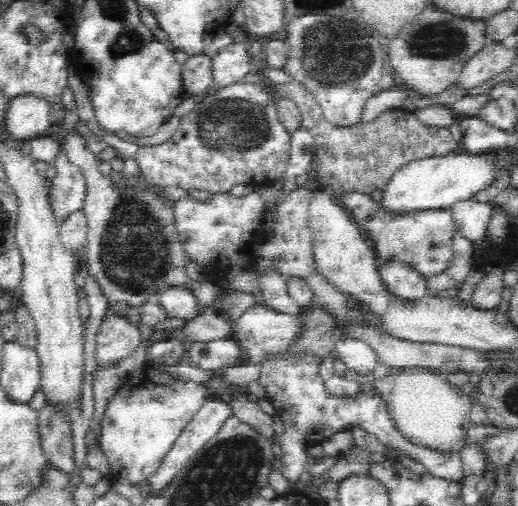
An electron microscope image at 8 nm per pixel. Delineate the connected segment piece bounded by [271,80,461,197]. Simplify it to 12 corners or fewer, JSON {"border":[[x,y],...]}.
{"border":[[300,82],[271,94],[300,109],[324,190],[369,195],[409,162],[458,154],[412,111],[328,124]]}

